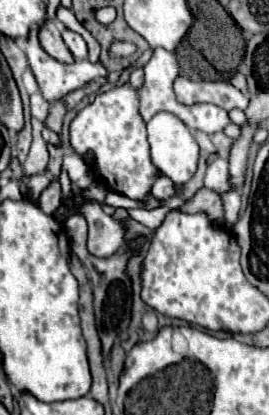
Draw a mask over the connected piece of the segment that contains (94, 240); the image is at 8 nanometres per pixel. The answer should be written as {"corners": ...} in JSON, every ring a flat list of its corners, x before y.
{"corners":[[87,202,79,208,89,224,87,250,91,256,109,258,125,244,125,222,107,214,95,214,95,202]]}

